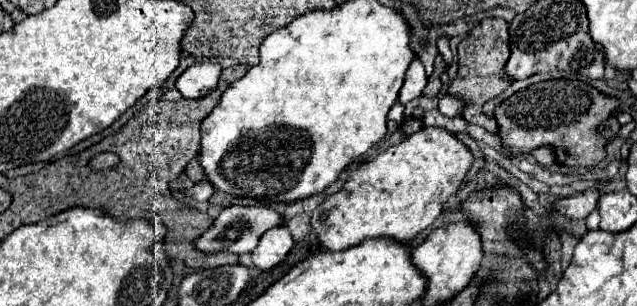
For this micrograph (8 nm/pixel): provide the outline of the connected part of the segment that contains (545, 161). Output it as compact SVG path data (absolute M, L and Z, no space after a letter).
M544 146L544 148L534 148L534 152L530 152L534 156L534 160L546 168L554 166L556 164L556 156L554 156L554 150L550 146Z

